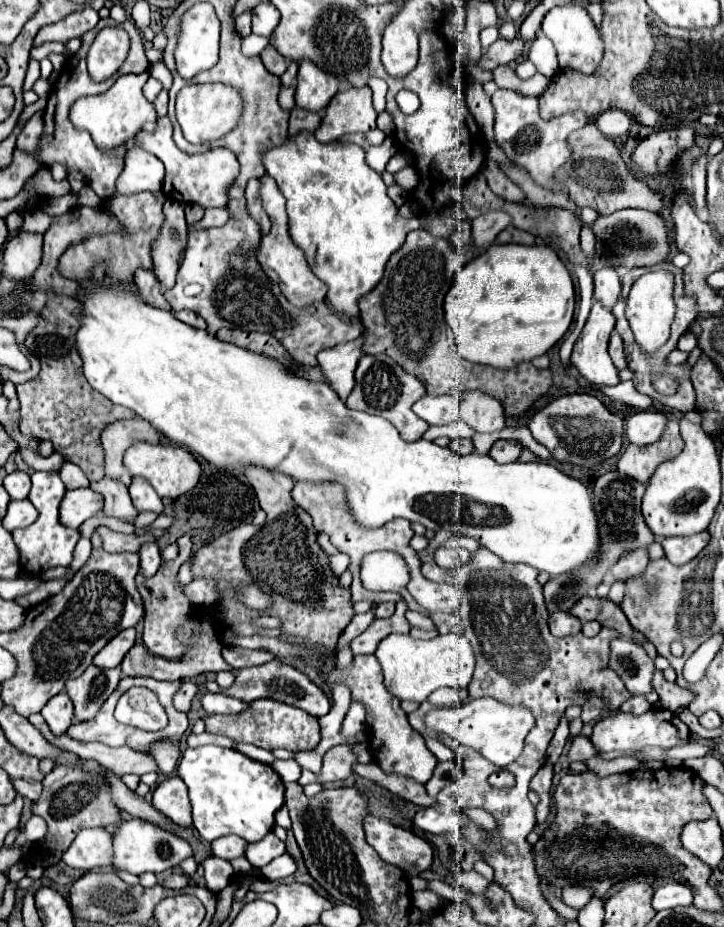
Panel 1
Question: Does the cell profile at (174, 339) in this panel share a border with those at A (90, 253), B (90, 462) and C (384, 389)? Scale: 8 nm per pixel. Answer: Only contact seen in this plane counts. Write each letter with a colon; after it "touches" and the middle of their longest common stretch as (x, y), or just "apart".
A: touches (118, 282)
B: touches (84, 374)
C: touches (392, 425)

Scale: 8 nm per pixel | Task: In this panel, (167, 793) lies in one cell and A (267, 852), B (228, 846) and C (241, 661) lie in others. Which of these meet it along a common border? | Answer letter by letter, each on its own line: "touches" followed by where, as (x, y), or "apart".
A: apart
B: apart
C: apart

